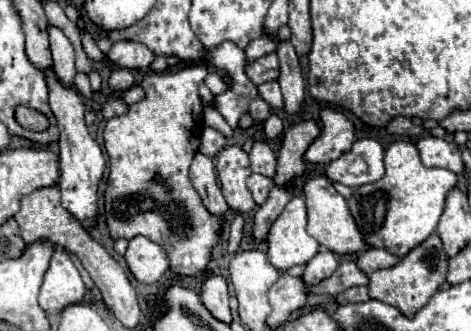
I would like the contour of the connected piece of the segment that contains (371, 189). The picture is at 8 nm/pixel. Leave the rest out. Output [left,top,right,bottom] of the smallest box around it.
[349,142,455,258]

